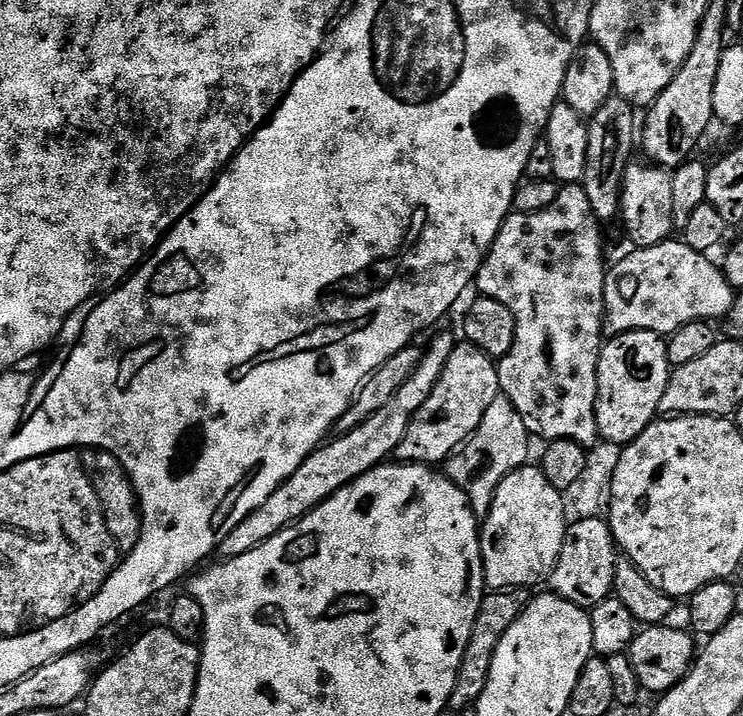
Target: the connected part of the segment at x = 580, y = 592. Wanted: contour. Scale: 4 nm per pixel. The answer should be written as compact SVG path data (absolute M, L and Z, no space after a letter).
M607 519L569 523L564 533L562 550L550 573L551 591L579 608L590 610L598 602L613 595L612 583L617 559L618 549L615 540L612 539L612 529Z

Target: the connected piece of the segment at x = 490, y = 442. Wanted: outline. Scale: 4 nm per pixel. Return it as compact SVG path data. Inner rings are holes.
M501 394L486 406L486 414L482 414L482 422L471 436L448 457L446 475L468 496L468 505L478 518L487 516L502 478L529 463L528 440L530 433L526 430L526 422L522 422L522 414L518 414L518 410L514 410L512 403Z

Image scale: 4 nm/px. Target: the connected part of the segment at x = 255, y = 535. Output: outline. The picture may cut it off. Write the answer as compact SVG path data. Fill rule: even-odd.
M433 335L430 346L423 353L420 364L414 375L394 394L394 398L386 406L378 409L373 416L362 421L354 430L343 433L333 444L325 443L316 449L311 456L308 456L294 470L294 474L289 480L278 486L258 510L251 512L242 522L232 524L229 532L223 533L218 544L218 552L224 560L233 560L250 550L254 550L259 544L265 544L270 538L274 538L283 528L289 528L297 520L313 512L320 503L328 500L339 488L344 488L352 481L358 479L362 474L366 474L372 468L385 463L395 453L397 446L402 442L402 438L408 429L408 423L412 420L412 415L430 398L446 362L450 358L451 352L448 350L448 340L439 340L437 335Z

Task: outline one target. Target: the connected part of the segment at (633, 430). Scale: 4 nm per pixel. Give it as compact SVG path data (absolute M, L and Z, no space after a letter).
M623 332L601 347L596 367L596 430L601 441L626 445L657 419L670 365L665 337L658 332Z

